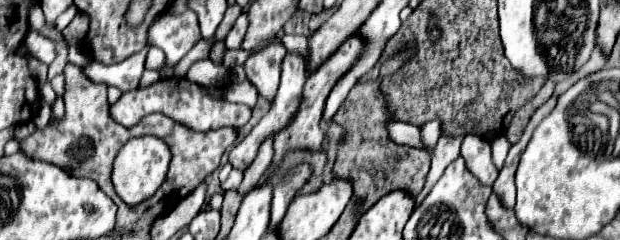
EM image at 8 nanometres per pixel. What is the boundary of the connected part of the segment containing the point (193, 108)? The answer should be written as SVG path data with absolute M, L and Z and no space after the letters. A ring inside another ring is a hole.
M162 79L146 89L134 89L134 91L126 91L114 105L110 105L110 117L124 125L124 127L134 127L142 117L150 115L150 113L162 113L166 117L170 117L176 123L182 123L184 127L192 129L192 131L212 131L212 129L222 129L222 127L234 127L240 129L250 121L250 107L246 105L236 105L236 103L228 103L222 99L214 99L206 93L204 87L190 83L186 79Z

